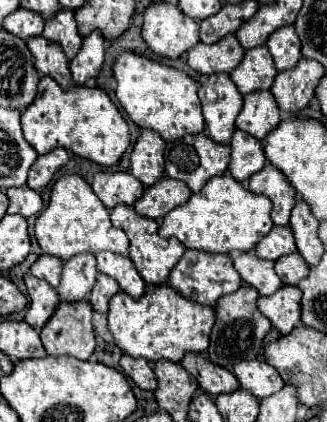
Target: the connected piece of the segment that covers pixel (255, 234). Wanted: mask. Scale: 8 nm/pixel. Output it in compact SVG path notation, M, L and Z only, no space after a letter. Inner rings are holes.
M216 175L198 193L192 193L186 203L174 207L172 213L168 213L162 219L158 233L160 233L160 237L176 237L184 247L202 249L208 253L230 253L232 249L250 251L274 227L274 223L270 219L270 211L272 211L272 201L268 201L268 197L248 191L232 175Z

